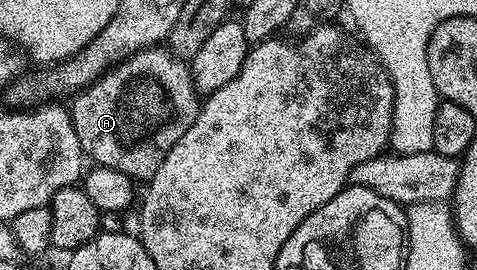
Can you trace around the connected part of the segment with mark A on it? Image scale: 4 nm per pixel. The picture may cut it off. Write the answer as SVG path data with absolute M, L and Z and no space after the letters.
M163 47L141 49L103 73L87 89L81 89L69 101L71 122L77 131L84 154L91 157L96 166L104 165L121 171L135 183L146 183L161 167L165 155L189 131L193 119L197 119L201 104L200 94L195 91L191 71L186 61L180 61L174 53Z

